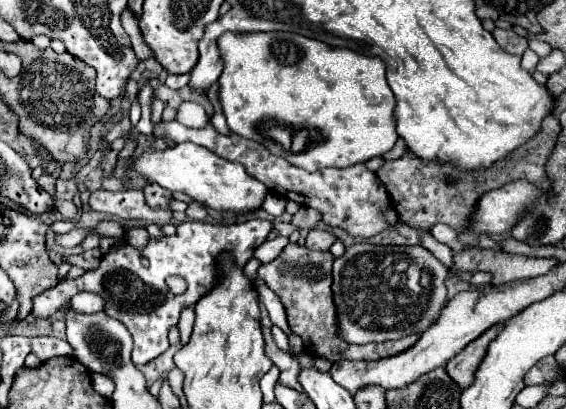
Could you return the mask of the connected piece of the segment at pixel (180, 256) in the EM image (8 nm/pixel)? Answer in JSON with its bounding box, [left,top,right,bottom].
[33,219,273,365]

